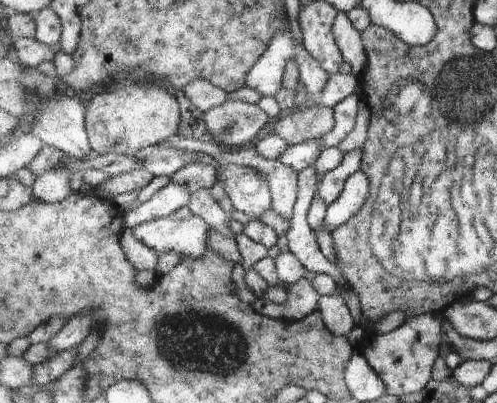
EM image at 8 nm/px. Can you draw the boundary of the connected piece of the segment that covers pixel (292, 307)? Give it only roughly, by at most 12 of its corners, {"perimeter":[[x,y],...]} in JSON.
{"perimeter":[[312,281],[288,286],[283,305],[258,298],[267,317],[302,320],[317,311],[321,295]]}

